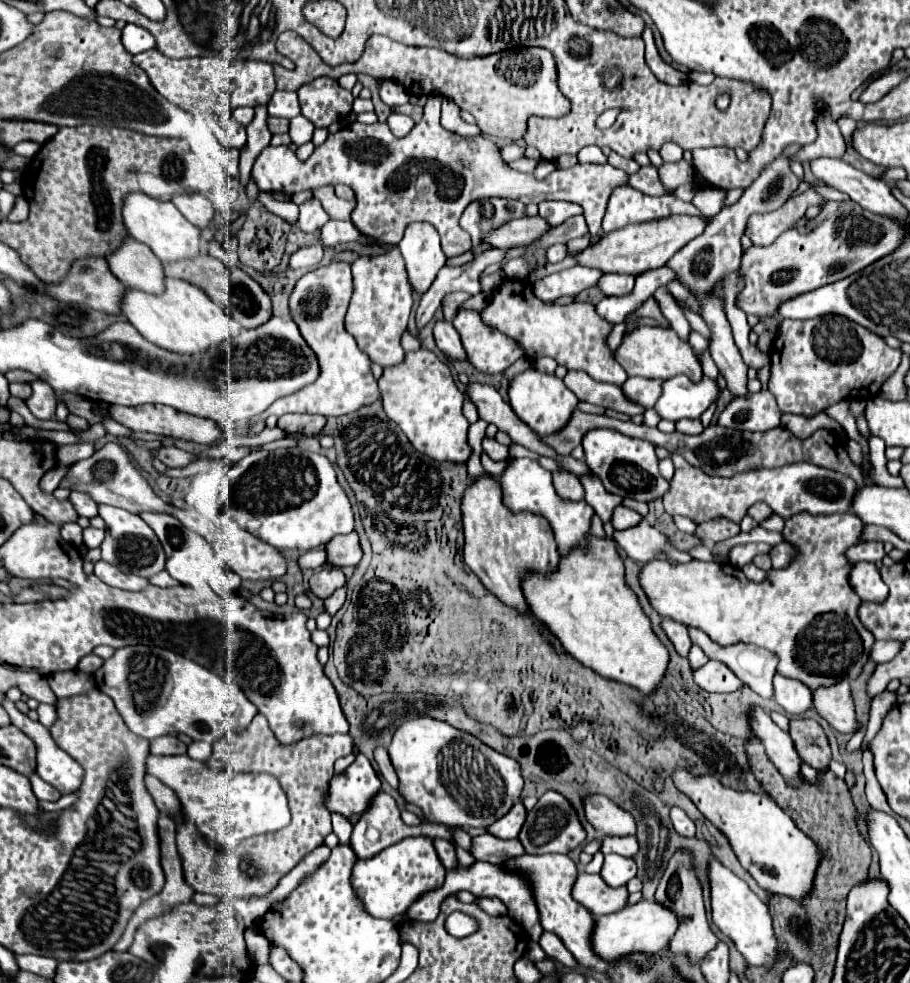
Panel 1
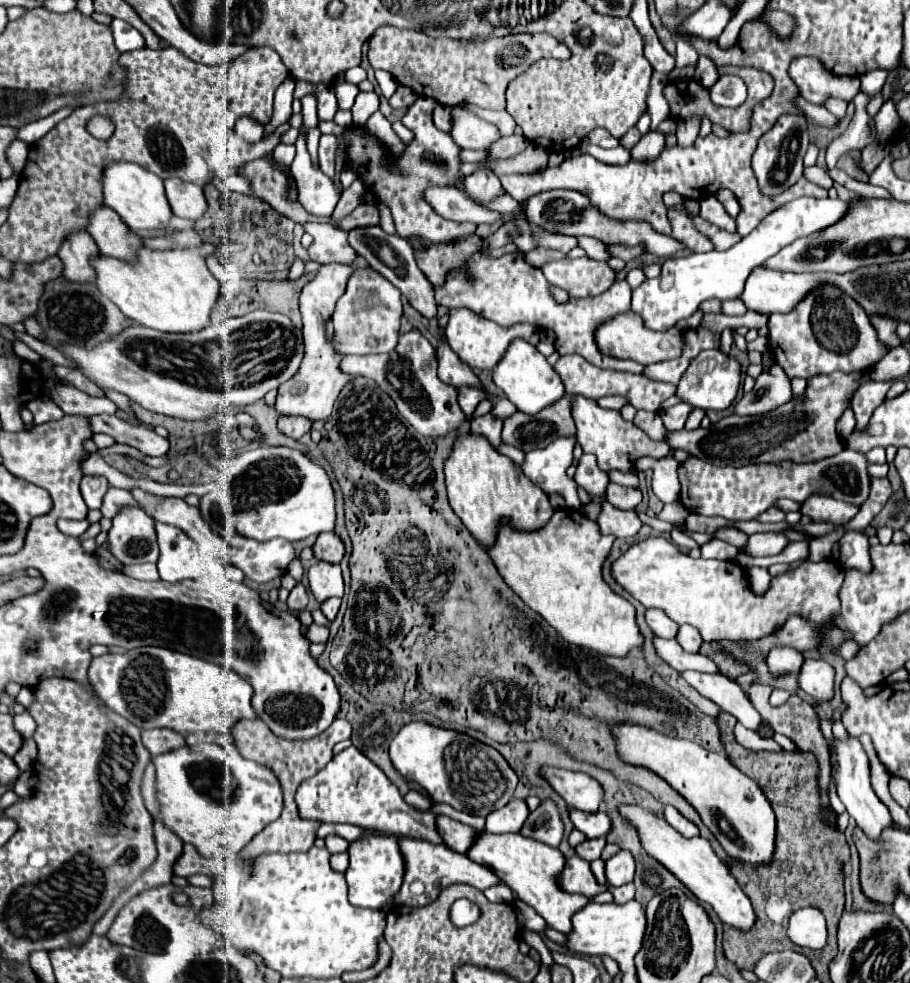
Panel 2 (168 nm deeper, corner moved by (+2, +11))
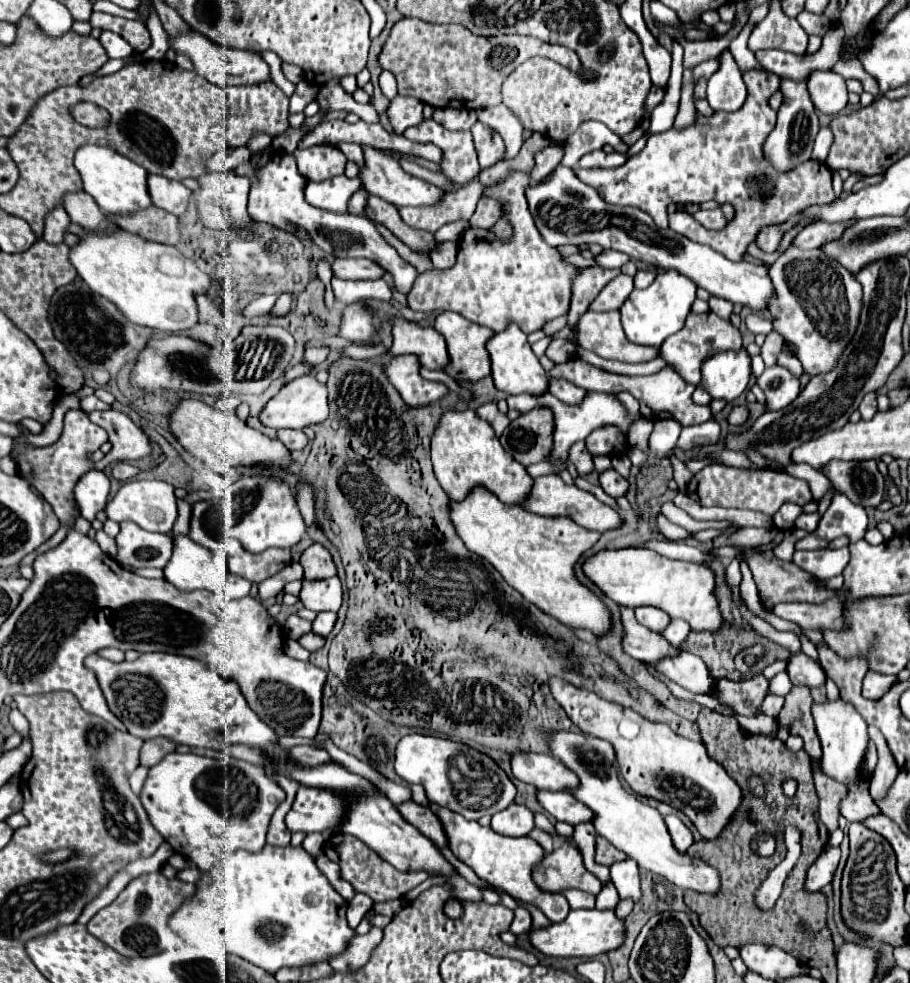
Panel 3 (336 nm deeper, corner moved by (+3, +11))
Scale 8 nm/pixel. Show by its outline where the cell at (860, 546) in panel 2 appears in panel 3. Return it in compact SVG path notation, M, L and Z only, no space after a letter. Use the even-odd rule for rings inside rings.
M835 493L829 509L825 511L815 535L821 539L837 539L841 535L849 535L851 543L863 539L867 531L867 513L861 505L845 499L845 493Z

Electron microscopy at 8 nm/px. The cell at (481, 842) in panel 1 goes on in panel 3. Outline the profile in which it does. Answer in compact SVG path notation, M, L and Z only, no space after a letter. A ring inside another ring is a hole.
M405 801L401 805L397 805L399 813L403 815L403 819L407 823L411 823L413 827L417 827L427 839L431 839L439 849L447 847L447 837L443 833L443 825L441 821L431 813L429 807L421 807L413 801Z

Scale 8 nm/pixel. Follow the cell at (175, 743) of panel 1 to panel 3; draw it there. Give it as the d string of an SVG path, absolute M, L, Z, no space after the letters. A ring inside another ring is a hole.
M157 737L157 739L149 739L143 743L141 747L141 755L139 755L139 763L145 767L153 767L157 765L167 753L175 751L175 743L167 741L165 737Z

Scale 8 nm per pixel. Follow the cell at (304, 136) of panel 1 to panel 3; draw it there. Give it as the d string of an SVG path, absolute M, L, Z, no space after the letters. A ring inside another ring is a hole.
M339 175L335 181L311 181L305 189L305 199L313 207L333 213L347 213L347 203L359 189L363 189L363 181L359 177L349 179L345 175Z

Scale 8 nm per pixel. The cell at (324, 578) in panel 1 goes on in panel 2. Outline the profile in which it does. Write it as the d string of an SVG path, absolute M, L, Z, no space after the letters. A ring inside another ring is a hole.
M318 561L316 565L310 567L308 581L310 581L310 591L318 601L324 601L328 597L342 597L344 593L340 565Z

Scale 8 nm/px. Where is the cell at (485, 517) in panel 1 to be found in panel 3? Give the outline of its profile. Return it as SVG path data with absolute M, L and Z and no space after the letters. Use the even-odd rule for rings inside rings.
M473 409L443 413L431 437L431 461L437 481L453 501L465 499L465 495L475 485L485 485L499 497L499 501L517 505L529 495L533 485L527 469L503 451L497 435L493 433L493 427L487 421L481 421Z

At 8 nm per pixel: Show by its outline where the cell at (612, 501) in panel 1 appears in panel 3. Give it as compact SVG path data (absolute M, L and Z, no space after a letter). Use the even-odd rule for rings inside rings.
M577 441L577 445L571 445L571 449L569 449L569 461L577 467L579 475L593 471L593 457L587 451L583 441Z

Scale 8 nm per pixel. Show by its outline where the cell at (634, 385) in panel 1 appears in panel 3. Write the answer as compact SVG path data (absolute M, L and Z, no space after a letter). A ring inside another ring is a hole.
M707 311L707 313L701 313L701 315L689 313L685 327L679 333L671 335L661 345L661 349L663 349L663 357L665 357L667 365L675 367L687 383L697 387L701 383L701 365L705 363L705 357L713 357L715 353L721 353L721 351L727 351L727 349L739 349L741 345L743 345L741 331L737 327L733 327L731 321L721 319L713 311Z

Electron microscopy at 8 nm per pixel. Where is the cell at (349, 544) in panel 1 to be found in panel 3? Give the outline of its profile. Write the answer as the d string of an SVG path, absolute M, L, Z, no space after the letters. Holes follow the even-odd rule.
M313 543L309 549L305 549L299 563L305 569L305 579L309 579L309 581L329 579L335 575L335 563L333 563L331 555L319 543Z

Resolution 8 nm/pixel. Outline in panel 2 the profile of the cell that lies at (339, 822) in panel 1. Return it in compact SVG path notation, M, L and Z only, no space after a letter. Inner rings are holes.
M326 837L326 849L330 849L330 853L342 853L348 849L348 841L344 837Z

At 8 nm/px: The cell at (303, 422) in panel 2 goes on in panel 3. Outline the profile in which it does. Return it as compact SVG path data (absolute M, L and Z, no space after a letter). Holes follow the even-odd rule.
M281 429L281 431L277 431L277 439L291 451L303 449L309 441L307 435L303 431L297 431L297 429Z

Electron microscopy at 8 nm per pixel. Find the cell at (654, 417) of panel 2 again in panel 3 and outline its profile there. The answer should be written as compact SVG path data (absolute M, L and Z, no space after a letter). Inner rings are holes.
M675 455L671 456L670 462L674 469L673 478L678 484L679 491L686 492L687 485L692 479L693 473L691 473L687 469L686 464L680 461L678 458L676 458Z

